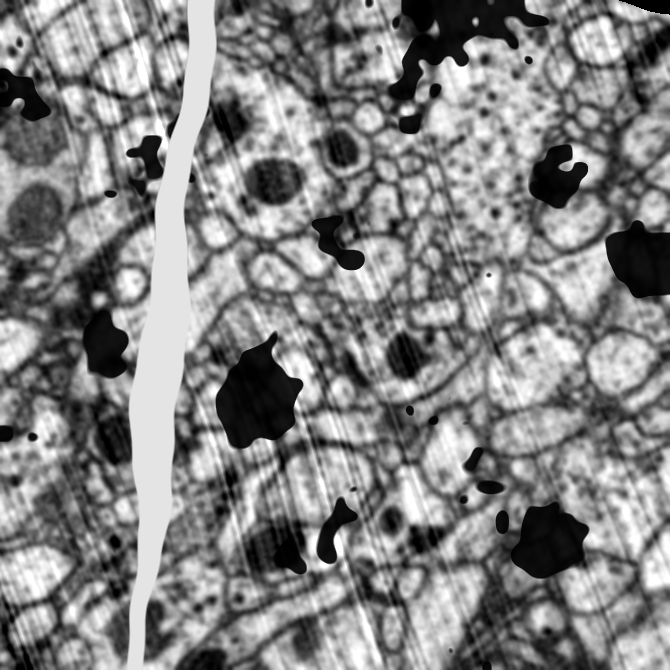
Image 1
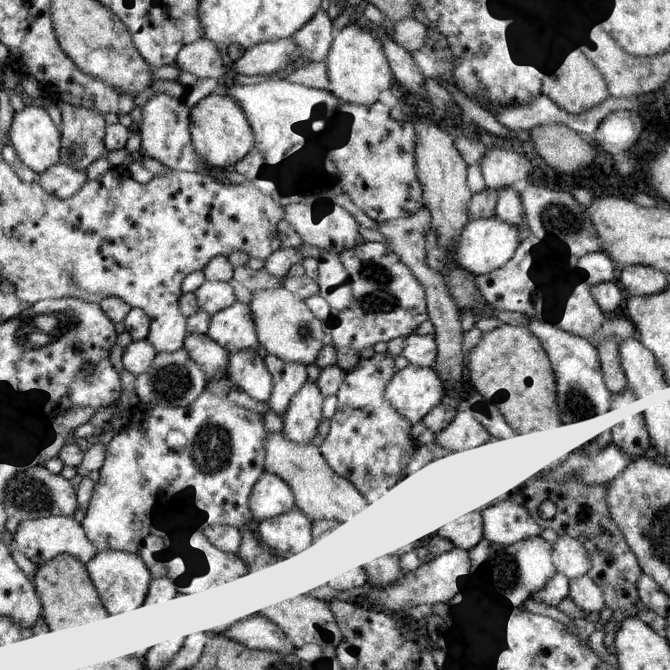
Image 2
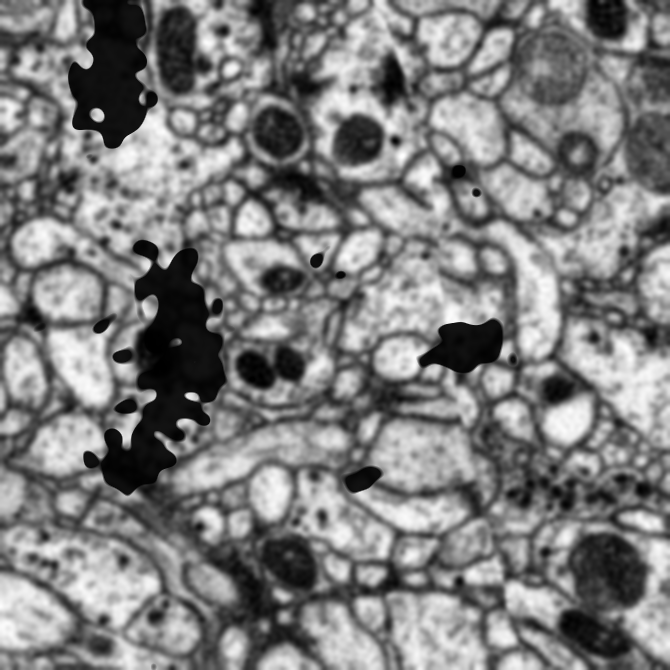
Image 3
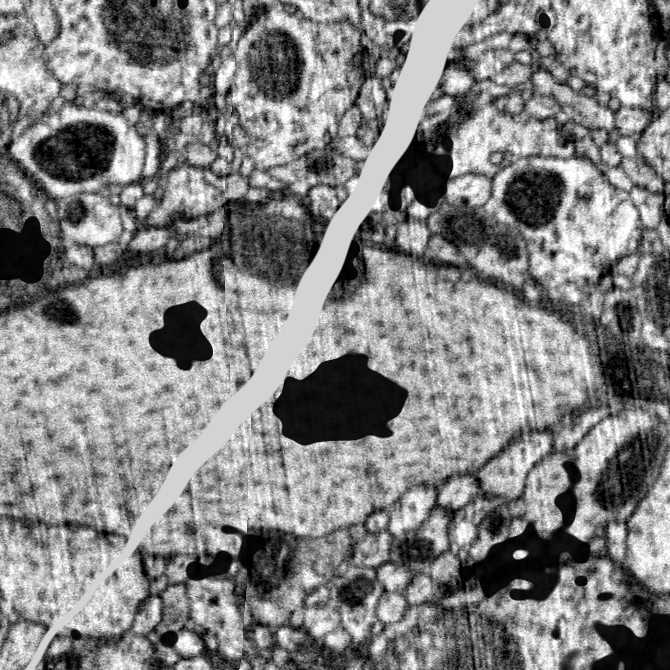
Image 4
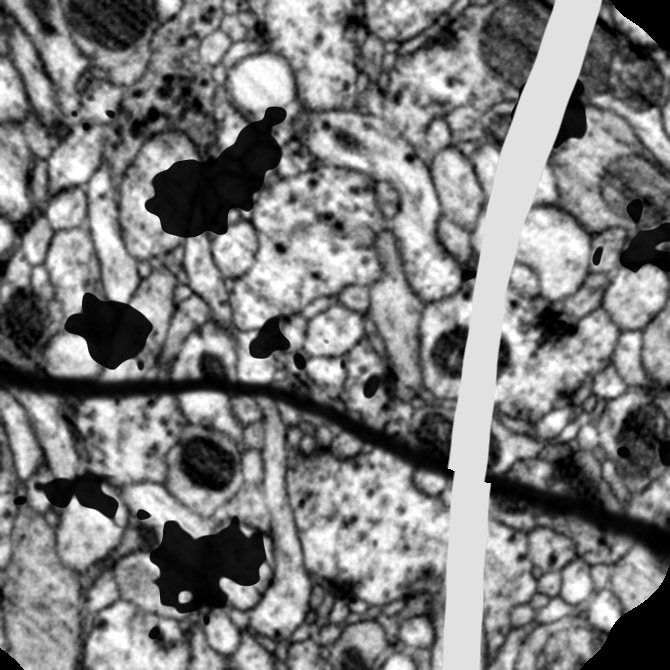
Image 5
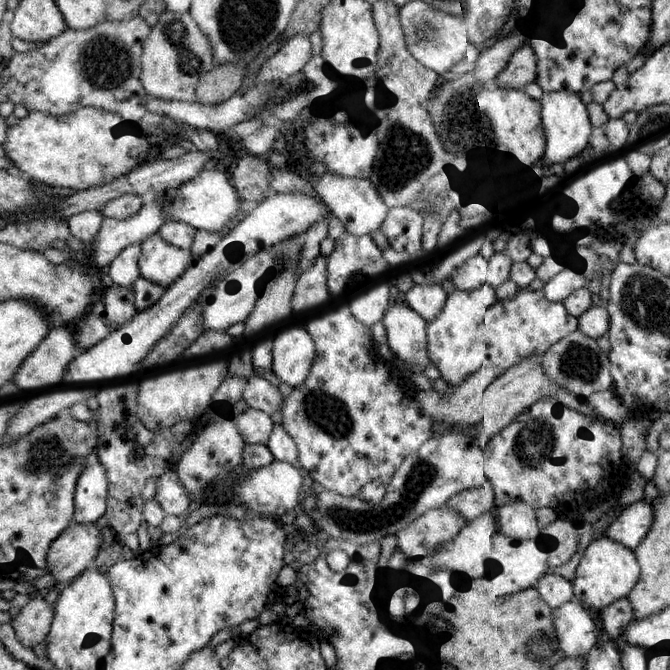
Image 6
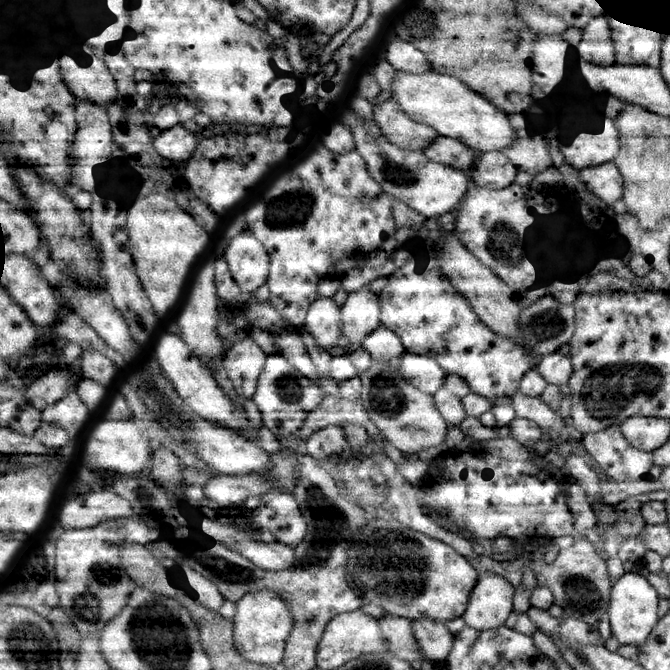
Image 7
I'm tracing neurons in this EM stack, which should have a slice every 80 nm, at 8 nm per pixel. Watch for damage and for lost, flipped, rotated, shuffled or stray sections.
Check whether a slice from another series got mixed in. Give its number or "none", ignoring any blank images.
4

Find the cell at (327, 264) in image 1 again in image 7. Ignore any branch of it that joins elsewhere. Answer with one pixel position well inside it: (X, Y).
(382, 345)

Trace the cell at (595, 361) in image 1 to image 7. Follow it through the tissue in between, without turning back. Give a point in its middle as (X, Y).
(262, 619)

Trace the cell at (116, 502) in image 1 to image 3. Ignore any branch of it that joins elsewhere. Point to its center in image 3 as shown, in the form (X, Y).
(586, 465)

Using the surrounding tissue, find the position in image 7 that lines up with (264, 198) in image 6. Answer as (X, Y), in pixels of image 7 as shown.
(188, 455)

